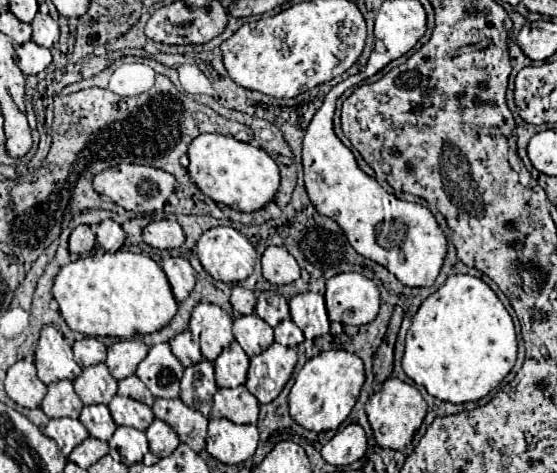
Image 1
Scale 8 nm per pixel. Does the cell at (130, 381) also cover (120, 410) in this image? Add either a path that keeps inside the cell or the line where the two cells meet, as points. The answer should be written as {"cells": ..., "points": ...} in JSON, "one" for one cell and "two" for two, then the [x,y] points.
{"cells":"two","points":[[118,393],[133,398],[133,400],[144,402],[152,407]]}

